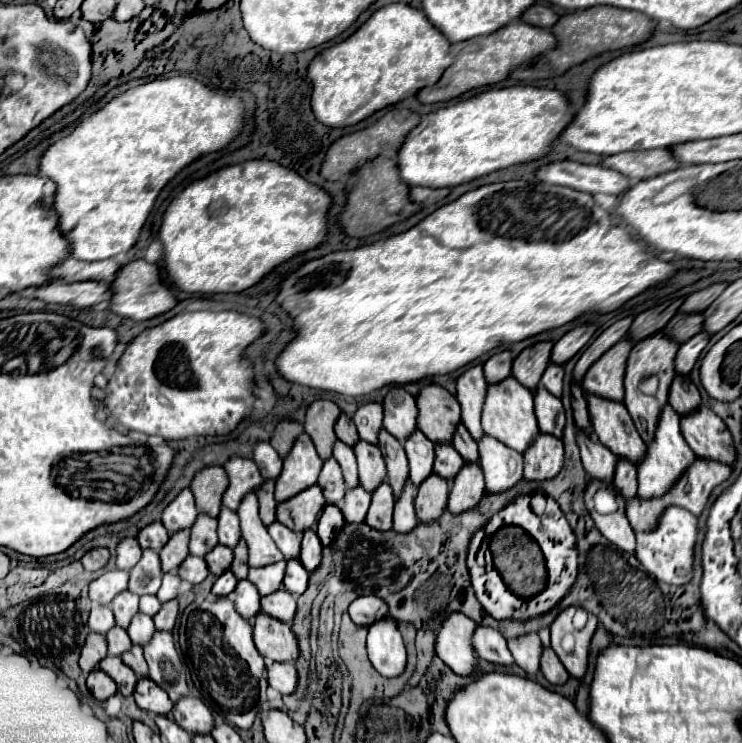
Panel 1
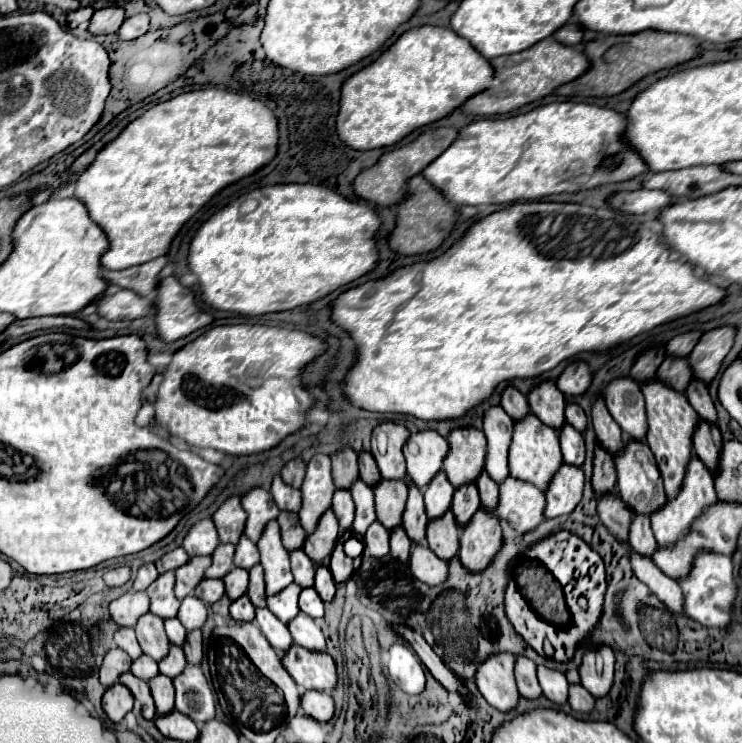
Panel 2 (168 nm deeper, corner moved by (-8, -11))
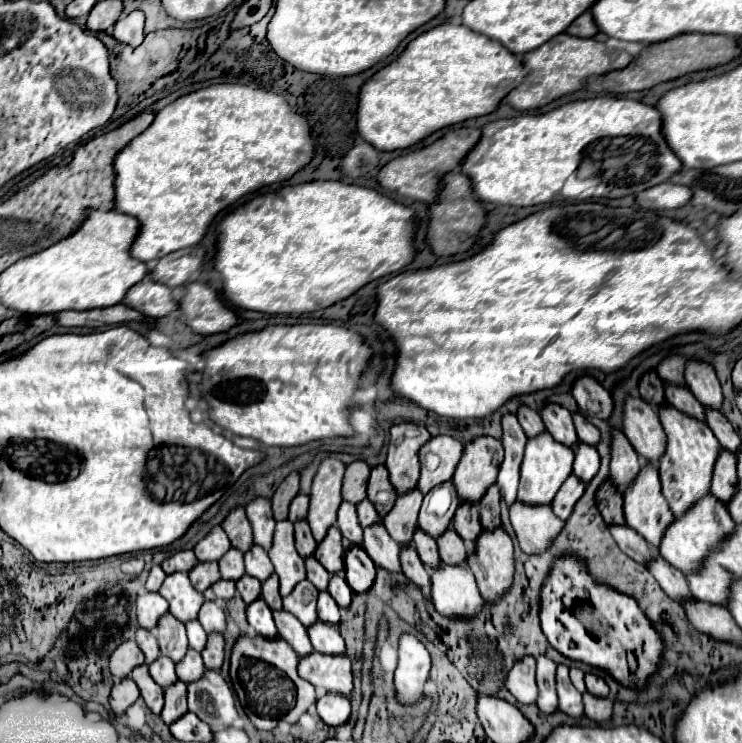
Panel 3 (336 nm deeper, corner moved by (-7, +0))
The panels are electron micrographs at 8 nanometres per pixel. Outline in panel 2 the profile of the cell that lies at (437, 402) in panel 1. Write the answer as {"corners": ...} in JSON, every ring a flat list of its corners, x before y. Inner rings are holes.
{"corners":[[467,427,467,429,455,429,449,433,447,437,449,441,449,455,445,459,445,475,449,477,451,485,453,487,463,487,465,483,475,483,477,481,477,475,481,475,481,471,485,471,485,435,473,427]]}

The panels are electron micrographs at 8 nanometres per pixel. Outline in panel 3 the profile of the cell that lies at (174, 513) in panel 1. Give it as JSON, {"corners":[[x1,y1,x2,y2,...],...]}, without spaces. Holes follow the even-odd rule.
{"corners":[[214,526,196,546,194,546,194,554,198,560,220,560,220,556,224,556,224,552,228,552,230,548,230,540,226,536,226,532,220,526]]}

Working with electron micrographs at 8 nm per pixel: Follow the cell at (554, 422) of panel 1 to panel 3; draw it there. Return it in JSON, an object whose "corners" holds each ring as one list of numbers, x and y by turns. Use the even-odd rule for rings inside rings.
{"corners":[[578,442,574,448,574,474,580,476,580,480,590,482,598,472,598,466,600,466,600,458,596,448,590,444]]}

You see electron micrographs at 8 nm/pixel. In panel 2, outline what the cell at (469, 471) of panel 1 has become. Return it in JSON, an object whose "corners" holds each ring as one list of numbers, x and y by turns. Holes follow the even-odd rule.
{"corners":[[479,509,469,525,461,531,459,561,469,573,485,571,499,553,503,543,501,525,495,513]]}

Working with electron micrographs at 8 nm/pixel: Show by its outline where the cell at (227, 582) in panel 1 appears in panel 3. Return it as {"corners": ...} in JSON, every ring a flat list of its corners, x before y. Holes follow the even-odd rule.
{"corners":[[254,600,246,606,246,618,248,618,248,624,262,636,270,638,270,636,276,636,276,626,274,626,274,620,272,620,272,610,264,604,264,600]]}

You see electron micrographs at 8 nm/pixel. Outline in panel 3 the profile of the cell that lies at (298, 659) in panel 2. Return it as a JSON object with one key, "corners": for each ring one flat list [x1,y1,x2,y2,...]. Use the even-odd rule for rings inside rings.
{"corners":[[310,652,308,656,300,656,298,674,308,680,318,694,336,692,350,696,352,692,352,664,348,656]]}

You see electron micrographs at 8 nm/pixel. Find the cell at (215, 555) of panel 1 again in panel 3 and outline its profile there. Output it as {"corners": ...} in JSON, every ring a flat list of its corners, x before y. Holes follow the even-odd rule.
{"corners":[[244,574,242,578,236,580,236,592,242,596,242,600,246,604,250,604,252,600,256,600,260,596,260,580,256,580,254,576]]}

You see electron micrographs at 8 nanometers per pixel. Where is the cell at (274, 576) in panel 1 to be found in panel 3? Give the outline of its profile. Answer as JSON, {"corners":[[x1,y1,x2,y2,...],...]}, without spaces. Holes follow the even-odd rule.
{"corners":[[308,580,298,582,288,596,282,598,282,606,286,612,294,614,304,626,314,624,318,614,316,614,316,588]]}

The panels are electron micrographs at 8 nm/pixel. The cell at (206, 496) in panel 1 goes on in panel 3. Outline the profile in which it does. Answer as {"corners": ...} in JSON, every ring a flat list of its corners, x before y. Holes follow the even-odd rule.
{"corners":[[236,506,230,510,226,520,222,522,222,528,228,534,232,546,238,548,240,552,246,552,252,546,252,528,242,506]]}

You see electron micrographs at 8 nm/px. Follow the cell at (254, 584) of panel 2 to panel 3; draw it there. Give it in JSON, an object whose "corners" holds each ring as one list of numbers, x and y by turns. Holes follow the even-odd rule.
{"corners":[[276,574,268,576,268,578,262,582,260,596,264,598,264,602,266,602,272,610,282,610,282,604,280,604,280,594,278,594,278,580,276,580]]}

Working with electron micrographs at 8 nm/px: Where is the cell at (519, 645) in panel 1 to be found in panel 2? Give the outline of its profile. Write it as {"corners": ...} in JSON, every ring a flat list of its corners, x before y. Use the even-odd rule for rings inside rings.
{"corners":[[539,665,537,677,539,677,539,683,543,687,543,693,545,693,545,697,549,701,553,701,557,705,567,703,569,683,567,683,567,679,565,679,565,675,561,671,553,671,553,669,547,669,547,667]]}

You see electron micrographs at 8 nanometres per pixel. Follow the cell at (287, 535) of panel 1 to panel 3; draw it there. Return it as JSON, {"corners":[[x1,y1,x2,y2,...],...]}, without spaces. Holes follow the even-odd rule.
{"corners":[[306,556,304,558,306,564,306,578,318,588,318,590,326,590,328,586,328,572,324,572,324,566,314,558,314,556]]}

